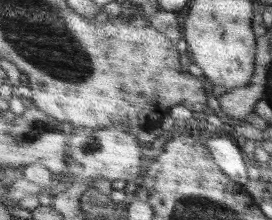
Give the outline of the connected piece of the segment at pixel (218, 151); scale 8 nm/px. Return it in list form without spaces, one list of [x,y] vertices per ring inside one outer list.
[[[219,132],[212,133],[207,140],[207,148],[215,164],[232,180],[245,184],[248,180],[249,163],[243,157],[241,149],[234,144],[230,135]]]

